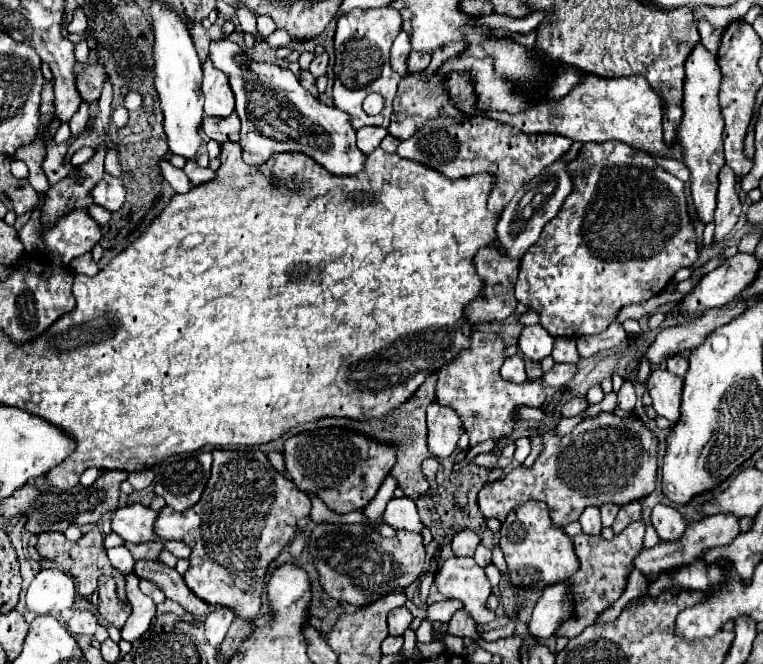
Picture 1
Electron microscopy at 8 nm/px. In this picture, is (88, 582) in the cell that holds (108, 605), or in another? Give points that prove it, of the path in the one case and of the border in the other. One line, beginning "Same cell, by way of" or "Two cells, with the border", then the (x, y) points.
Two cells, with the border (96, 593), (98, 584)

